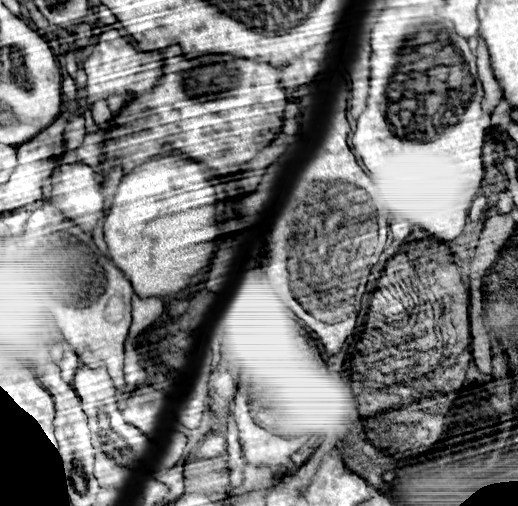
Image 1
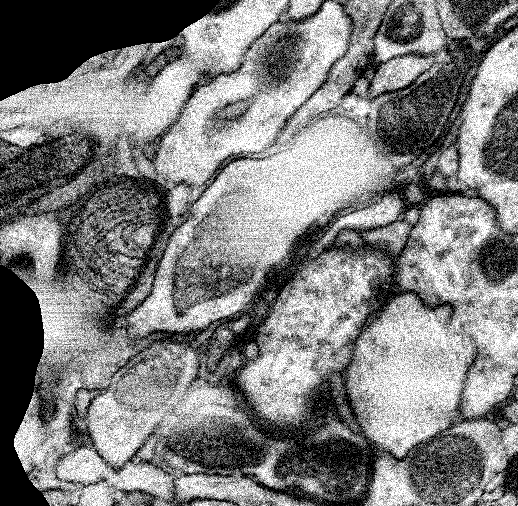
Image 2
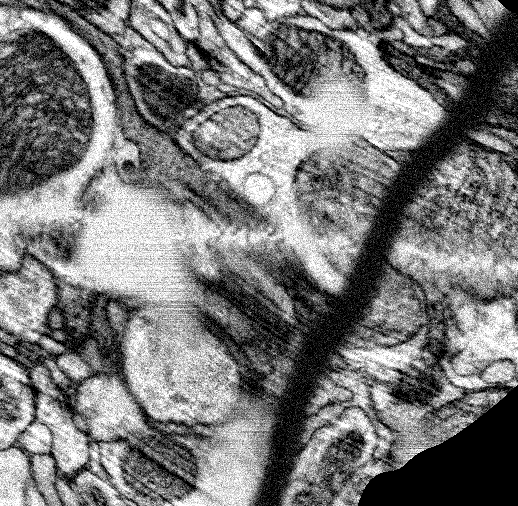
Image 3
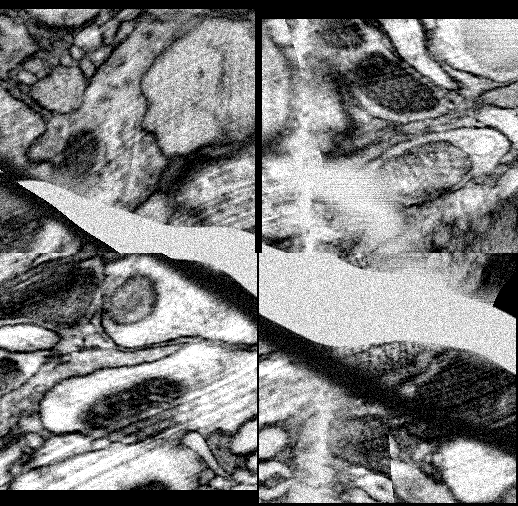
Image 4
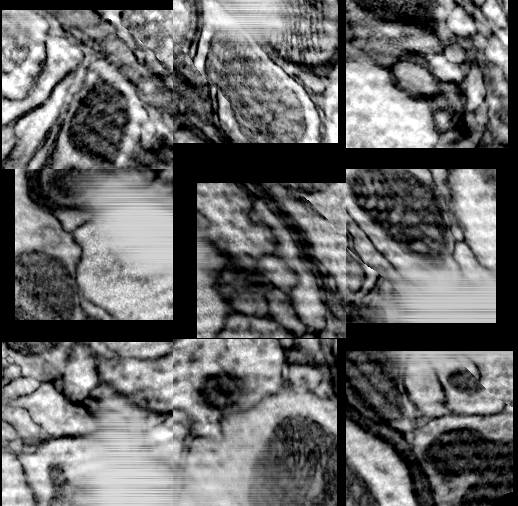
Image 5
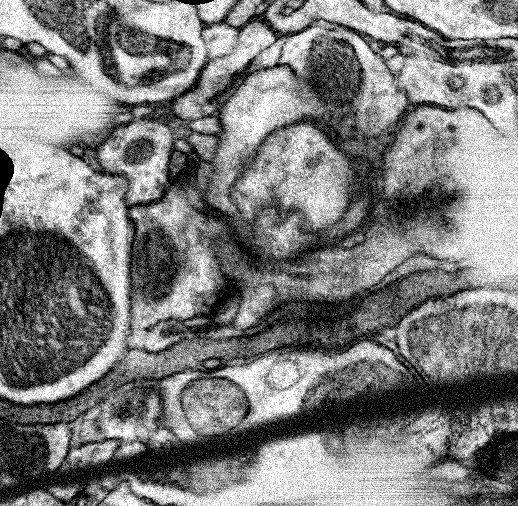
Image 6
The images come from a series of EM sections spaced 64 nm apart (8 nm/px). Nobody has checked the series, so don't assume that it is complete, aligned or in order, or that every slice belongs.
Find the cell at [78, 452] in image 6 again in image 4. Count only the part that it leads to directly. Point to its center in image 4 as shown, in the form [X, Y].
[14, 338]

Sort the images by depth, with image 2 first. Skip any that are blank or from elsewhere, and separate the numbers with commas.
2, 4, 5, 1, 3, 6

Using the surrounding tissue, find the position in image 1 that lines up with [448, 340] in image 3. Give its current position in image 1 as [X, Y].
[298, 462]

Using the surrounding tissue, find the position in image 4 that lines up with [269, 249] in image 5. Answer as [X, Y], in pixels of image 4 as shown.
[215, 217]

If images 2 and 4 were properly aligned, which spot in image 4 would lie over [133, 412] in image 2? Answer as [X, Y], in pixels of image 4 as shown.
[461, 151]

